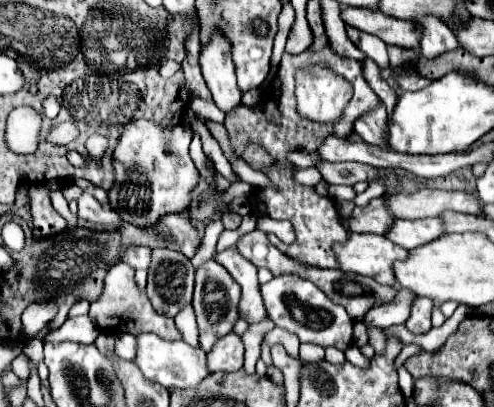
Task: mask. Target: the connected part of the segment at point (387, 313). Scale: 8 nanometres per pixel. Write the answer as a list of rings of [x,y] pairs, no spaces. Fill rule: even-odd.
[[[399,289],[399,295],[397,295],[397,299],[393,303],[387,303],[383,307],[373,307],[371,311],[365,313],[363,323],[367,327],[379,327],[379,329],[405,323],[407,317],[409,317],[413,299],[415,299],[415,295],[409,295],[409,291]]]

